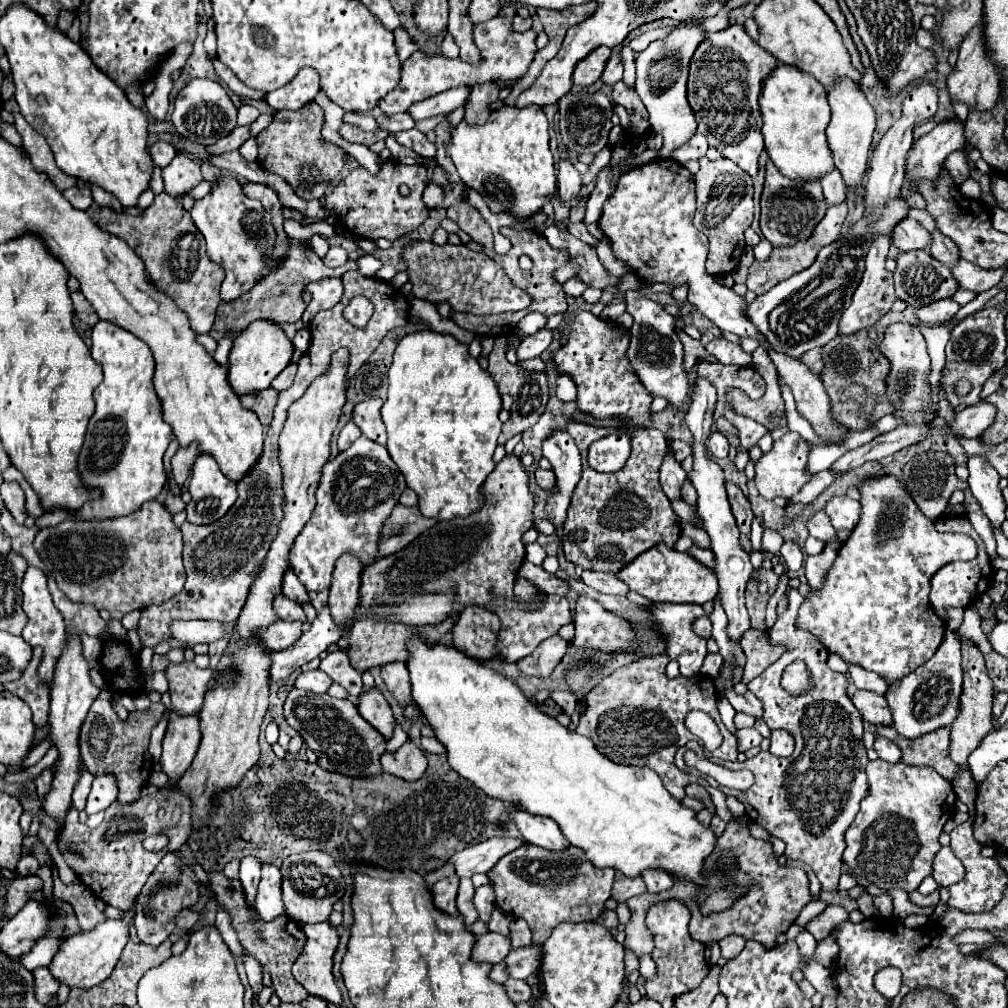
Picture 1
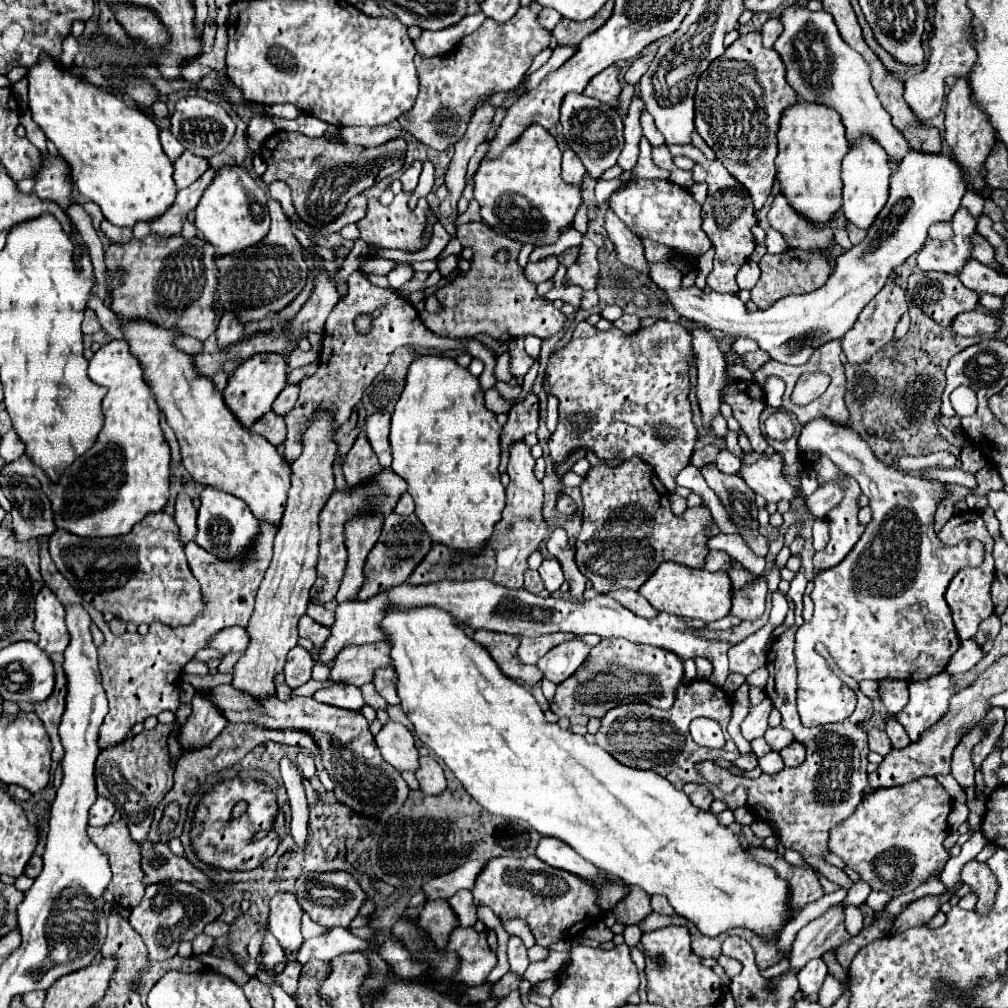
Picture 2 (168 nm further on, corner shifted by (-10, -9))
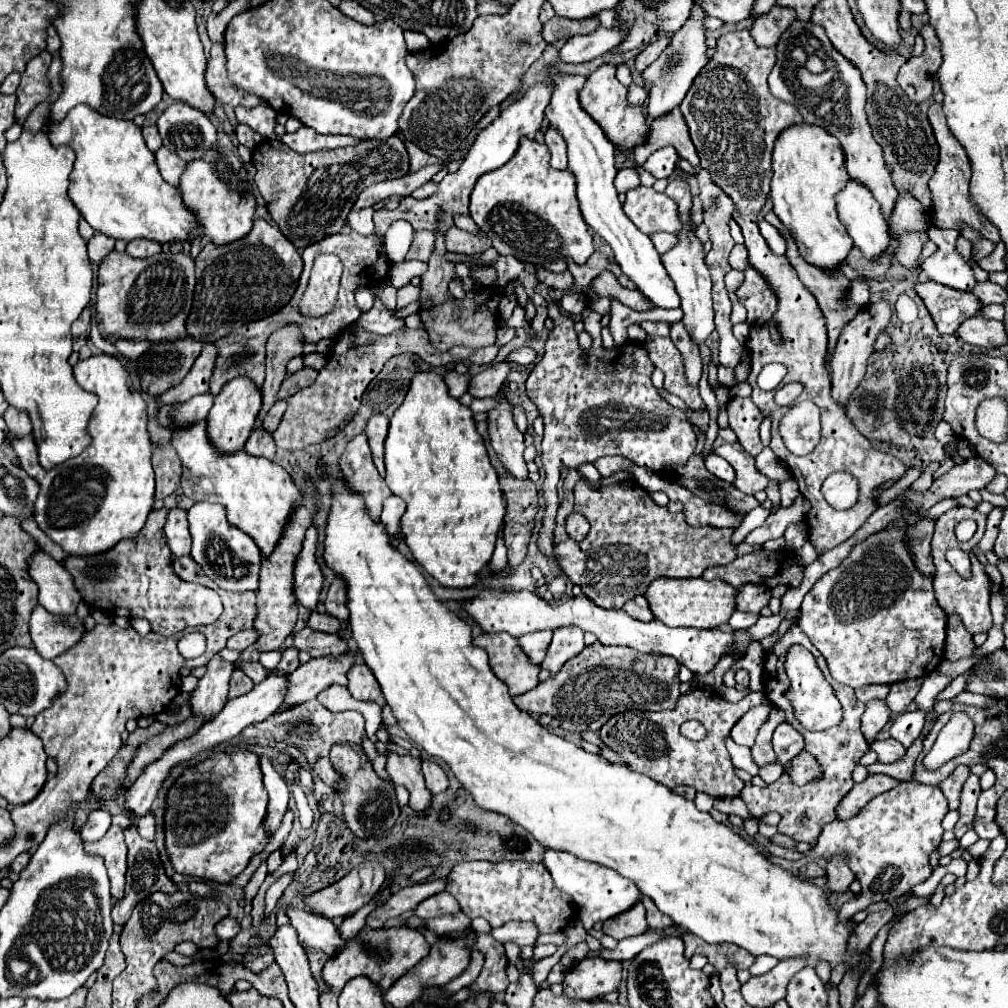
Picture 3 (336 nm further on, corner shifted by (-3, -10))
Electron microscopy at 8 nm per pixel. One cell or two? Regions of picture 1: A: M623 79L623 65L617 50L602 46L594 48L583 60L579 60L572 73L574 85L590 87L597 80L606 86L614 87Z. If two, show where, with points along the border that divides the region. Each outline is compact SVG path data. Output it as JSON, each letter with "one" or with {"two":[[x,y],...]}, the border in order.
{"A":{"two":[[614,50],[606,61],[599,79]]}}

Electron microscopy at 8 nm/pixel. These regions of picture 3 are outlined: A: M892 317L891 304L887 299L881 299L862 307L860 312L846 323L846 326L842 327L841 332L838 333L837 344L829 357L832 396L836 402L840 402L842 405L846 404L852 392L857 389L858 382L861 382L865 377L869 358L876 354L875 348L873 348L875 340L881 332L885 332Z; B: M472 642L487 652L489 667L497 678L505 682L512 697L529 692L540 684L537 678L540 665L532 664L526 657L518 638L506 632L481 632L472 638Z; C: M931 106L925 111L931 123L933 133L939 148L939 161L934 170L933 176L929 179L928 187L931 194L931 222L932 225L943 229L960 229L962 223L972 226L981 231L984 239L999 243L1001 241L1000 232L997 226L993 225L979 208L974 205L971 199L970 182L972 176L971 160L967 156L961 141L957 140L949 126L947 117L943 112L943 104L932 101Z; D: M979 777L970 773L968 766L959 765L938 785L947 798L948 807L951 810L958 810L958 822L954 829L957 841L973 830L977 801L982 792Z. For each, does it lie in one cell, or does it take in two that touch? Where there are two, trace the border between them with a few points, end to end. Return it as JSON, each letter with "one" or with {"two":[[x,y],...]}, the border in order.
{"A":"one","B":"one","C":"one","D":{"two":[[969,772],[959,794],[958,809]]}}

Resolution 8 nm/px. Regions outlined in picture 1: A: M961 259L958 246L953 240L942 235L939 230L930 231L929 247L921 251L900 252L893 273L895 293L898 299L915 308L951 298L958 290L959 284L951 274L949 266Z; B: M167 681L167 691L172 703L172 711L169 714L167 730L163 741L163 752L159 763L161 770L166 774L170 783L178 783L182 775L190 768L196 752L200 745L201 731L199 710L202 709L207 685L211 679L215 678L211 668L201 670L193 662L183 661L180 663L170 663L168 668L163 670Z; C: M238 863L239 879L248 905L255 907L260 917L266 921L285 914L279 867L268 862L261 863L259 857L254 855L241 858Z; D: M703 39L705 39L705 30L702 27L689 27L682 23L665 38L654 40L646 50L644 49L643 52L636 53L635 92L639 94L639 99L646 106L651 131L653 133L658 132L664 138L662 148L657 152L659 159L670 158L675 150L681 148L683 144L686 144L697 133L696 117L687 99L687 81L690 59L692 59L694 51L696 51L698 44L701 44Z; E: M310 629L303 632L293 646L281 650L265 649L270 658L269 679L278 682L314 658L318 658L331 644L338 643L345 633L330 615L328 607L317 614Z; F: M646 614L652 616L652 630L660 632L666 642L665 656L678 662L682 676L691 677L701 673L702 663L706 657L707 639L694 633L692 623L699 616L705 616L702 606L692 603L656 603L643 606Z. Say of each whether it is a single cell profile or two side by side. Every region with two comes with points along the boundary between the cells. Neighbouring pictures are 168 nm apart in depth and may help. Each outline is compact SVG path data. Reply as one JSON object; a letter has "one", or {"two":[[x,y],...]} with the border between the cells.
{"A":{"two":[[924,250],[936,259],[948,267]]},"B":{"two":[[171,712],[174,711],[178,715],[194,712],[197,714]]},"C":{"two":[[261,863],[260,879],[253,900],[255,906]]},"D":"one","E":"one","F":"one"}

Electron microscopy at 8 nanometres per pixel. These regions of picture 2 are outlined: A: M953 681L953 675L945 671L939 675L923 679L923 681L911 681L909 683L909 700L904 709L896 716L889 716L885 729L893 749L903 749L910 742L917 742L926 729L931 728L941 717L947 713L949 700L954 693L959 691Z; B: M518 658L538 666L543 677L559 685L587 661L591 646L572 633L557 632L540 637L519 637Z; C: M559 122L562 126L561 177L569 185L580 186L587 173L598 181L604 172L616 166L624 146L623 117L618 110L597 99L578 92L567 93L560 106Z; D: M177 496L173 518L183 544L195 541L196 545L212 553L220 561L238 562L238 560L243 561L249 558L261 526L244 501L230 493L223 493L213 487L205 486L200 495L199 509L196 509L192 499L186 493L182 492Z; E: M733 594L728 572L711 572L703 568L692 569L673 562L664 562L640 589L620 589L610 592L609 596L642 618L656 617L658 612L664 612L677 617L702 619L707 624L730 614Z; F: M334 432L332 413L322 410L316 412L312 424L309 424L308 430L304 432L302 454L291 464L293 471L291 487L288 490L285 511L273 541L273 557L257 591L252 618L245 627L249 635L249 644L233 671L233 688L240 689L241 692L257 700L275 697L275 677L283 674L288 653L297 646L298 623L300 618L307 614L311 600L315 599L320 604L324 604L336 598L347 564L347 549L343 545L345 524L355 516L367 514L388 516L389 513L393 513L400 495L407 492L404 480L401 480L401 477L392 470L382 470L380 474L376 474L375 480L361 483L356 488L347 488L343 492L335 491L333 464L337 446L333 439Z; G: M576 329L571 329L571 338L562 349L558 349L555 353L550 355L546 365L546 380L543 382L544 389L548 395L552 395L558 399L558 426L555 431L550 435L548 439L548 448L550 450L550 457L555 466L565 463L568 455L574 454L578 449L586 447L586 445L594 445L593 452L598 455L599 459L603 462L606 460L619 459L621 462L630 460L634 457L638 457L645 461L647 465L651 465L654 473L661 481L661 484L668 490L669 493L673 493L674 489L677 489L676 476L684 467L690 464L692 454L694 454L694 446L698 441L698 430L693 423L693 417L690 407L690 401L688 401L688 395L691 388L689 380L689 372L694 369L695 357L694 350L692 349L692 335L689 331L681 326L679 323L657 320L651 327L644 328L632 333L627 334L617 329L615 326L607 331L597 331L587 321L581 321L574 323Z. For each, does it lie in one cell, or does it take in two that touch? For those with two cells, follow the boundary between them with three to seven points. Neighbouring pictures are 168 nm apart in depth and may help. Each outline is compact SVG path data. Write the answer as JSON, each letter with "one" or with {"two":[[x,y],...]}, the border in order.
{"A":{"two":[[895,716],[895,720],[904,729],[910,741]]},"B":{"two":[[574,636],[552,647],[536,663],[537,665]]},"C":{"two":[[564,147],[569,147],[581,160],[586,172]]},"D":{"two":[[197,509],[196,525],[195,540]]},"E":{"two":[[637,589],[648,601],[659,611]]},"F":{"two":[[334,489],[318,515],[318,554],[315,565],[316,578],[309,590],[311,599]]},"G":"one"}

